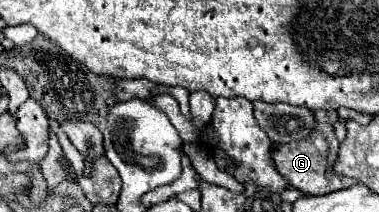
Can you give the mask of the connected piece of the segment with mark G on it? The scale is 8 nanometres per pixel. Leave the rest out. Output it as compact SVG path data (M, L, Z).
M315 125L313 133L297 143L285 143L285 145L277 145L277 149L273 149L271 157L275 163L275 169L279 171L279 175L297 191L301 191L303 195L327 195L345 187L351 187L351 179L347 177L339 177L331 171L335 159L337 159L337 149L339 143L335 139L333 127L331 125Z

